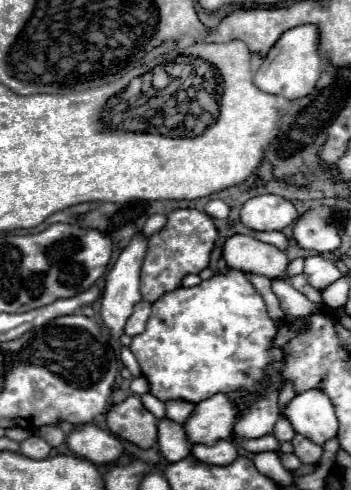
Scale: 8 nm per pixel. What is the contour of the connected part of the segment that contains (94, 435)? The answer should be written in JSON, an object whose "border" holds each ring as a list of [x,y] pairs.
{"border":[[[92,422],[82,424],[74,432],[70,432],[66,444],[76,456],[86,458],[86,460],[94,462],[96,466],[98,466],[98,462],[100,464],[104,464],[104,462],[112,464],[124,452],[122,442],[114,434],[98,428]]]}

